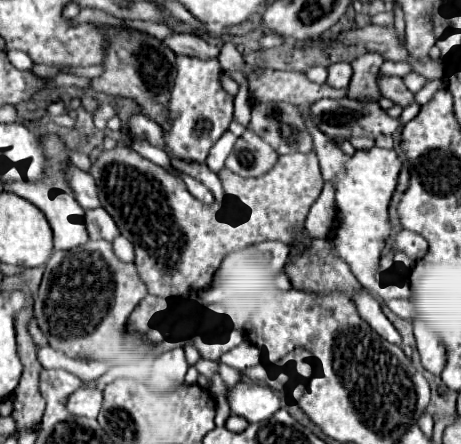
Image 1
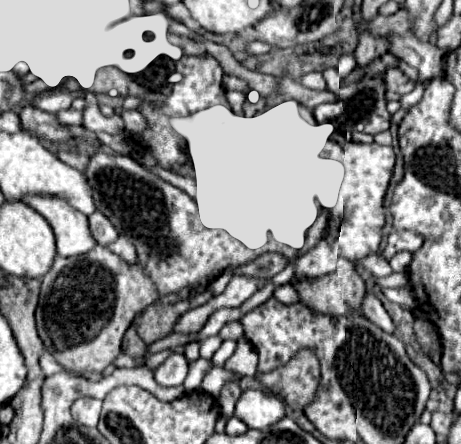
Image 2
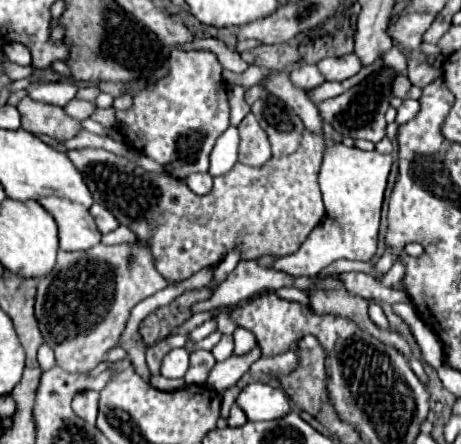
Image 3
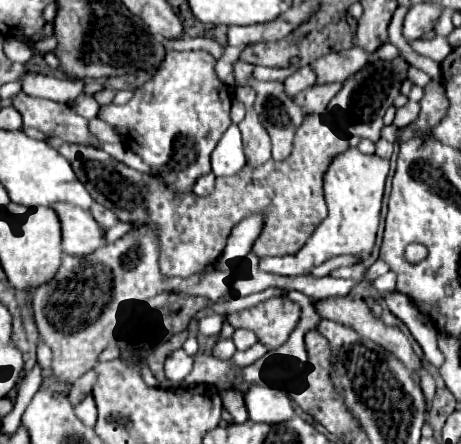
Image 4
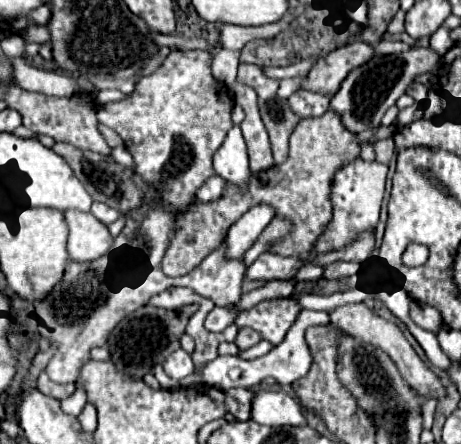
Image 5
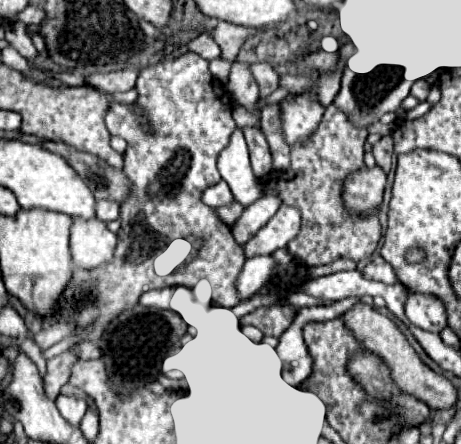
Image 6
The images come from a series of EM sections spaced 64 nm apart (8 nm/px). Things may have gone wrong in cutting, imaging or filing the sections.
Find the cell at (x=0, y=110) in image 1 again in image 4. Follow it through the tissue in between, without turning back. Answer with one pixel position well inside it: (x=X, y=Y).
(x=9, y=118)

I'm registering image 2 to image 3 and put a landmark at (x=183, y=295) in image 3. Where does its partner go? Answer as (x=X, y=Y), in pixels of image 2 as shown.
(x=183, y=302)

